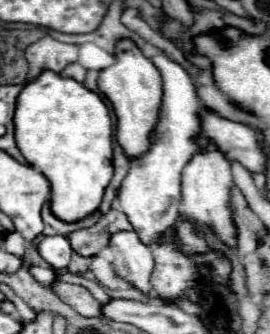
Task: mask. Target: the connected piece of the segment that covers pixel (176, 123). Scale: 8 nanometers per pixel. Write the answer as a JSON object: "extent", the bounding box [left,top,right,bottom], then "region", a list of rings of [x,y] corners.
{"extent":[118,56,202,246],"region":[[[156,56],[152,58],[152,62],[160,70],[164,82],[160,122],[152,134],[150,150],[142,158],[130,162],[128,176],[124,178],[118,194],[122,202],[122,212],[128,216],[128,222],[132,224],[140,242],[146,246],[158,242],[158,238],[166,230],[170,230],[180,218],[182,204],[180,174],[198,150],[192,138],[200,132],[200,110],[202,110],[190,74],[178,62],[166,56]]]}

